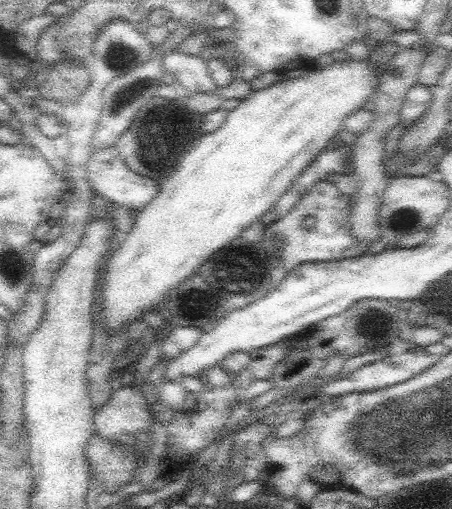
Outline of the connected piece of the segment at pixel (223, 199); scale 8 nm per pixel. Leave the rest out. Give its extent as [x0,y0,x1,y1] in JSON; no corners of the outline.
[97,59,385,339]

